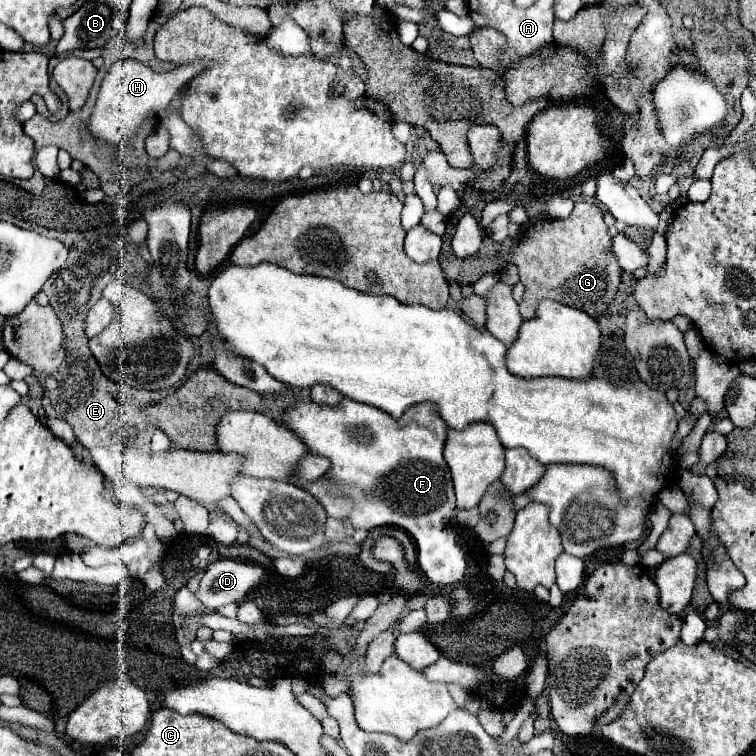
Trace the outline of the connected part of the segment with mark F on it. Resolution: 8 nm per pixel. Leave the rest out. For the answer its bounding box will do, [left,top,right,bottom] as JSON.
[281,398,467,586]

